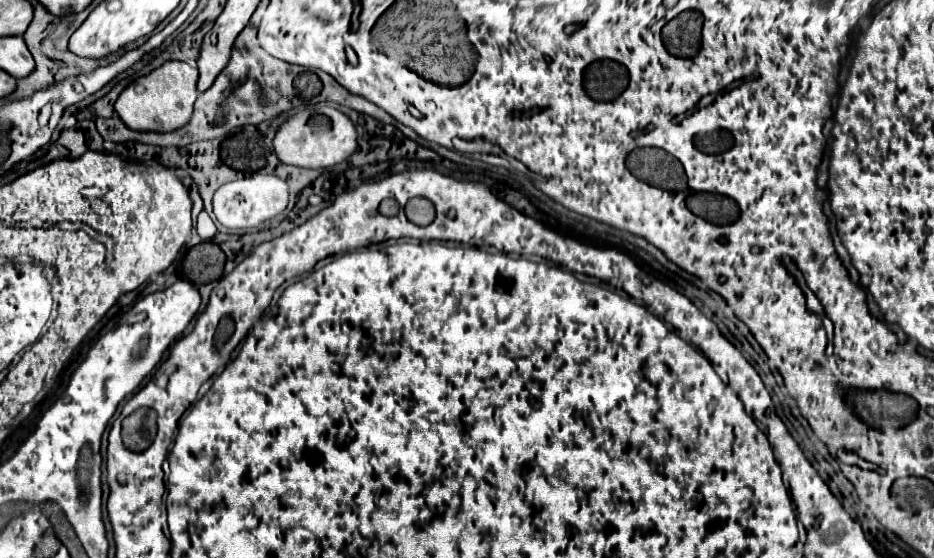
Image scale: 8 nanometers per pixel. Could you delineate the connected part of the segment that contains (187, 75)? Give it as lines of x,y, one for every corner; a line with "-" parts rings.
164,62
160,68
152,70
146,76
140,76
134,80
116,100
114,108
122,122
130,130
140,130
140,132
172,132
176,128
182,128
188,124
192,118
192,106
198,96
196,90
196,80
198,80
198,70
192,68
190,64
184,62

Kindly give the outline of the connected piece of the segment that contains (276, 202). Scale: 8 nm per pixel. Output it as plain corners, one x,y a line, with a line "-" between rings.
250,174
220,186
214,194
214,214
226,228
256,228
264,220
278,216
288,206
288,186
278,176

